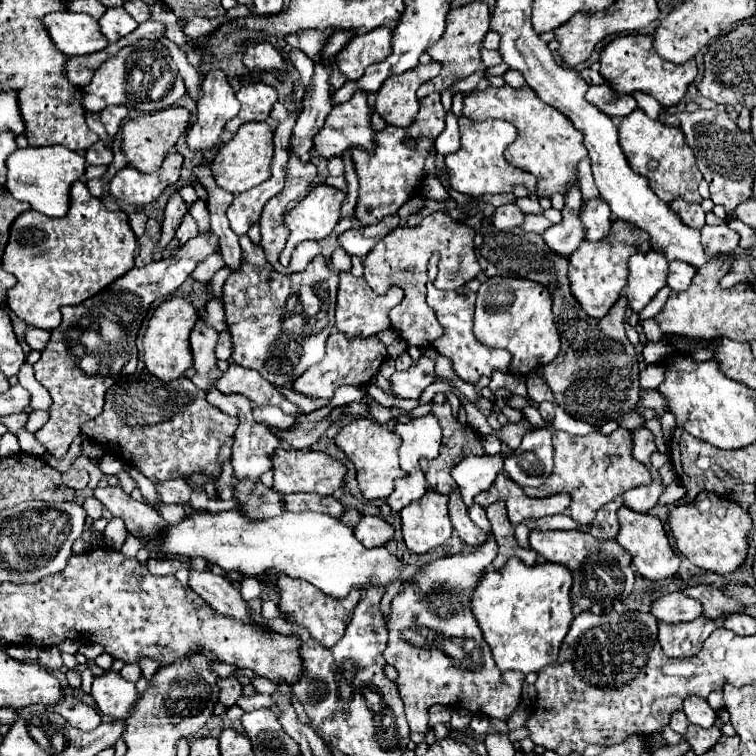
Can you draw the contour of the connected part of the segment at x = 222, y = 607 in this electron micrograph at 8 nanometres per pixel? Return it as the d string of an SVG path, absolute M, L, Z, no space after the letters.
M203 569L203 571L190 570L188 584L213 609L219 609L219 613L223 613L223 615L231 613L231 617L243 617L243 621L247 621L247 619L253 621L247 615L247 605L241 597L239 589L235 589L219 573L213 573L211 569Z

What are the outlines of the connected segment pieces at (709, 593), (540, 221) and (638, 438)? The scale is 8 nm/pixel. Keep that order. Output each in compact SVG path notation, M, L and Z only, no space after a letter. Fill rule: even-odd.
M711 585L689 587L683 593L691 595L691 597L697 597L697 601L703 601L705 617L709 617L713 621L721 619L721 615L733 615L733 613L741 613L743 611L743 603L739 599L727 597L719 589L713 589Z
M525 215L525 221L521 227L527 232L543 233L545 229L551 227L551 221L545 219L543 215Z
M645 427L633 429L633 457L641 463L649 463L649 457L655 453L655 437Z

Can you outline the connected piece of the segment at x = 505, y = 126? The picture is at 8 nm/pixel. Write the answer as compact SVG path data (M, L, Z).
M459 117L459 129L461 129L461 149L445 157L451 187L455 191L473 197L483 197L487 193L493 195L511 193L515 185L525 185L531 193L535 193L535 177L531 177L527 171L509 165L507 159L503 157L507 145L511 145L517 137L517 129L511 123L501 119L487 119L483 123L473 123L467 117Z

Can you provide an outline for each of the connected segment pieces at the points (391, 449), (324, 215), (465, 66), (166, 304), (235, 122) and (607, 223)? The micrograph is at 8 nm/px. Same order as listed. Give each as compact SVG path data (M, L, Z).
M355 417L337 433L335 443L339 449L345 451L345 455L355 465L359 487L367 499L389 497L393 493L395 479L405 477L403 469L399 467L399 455L397 455L397 449L401 445L401 437L397 433L393 433L387 425L381 425L381 423L367 419L367 417Z
M317 185L297 207L285 215L285 225L289 227L291 237L287 241L287 249L281 253L281 265L289 265L291 251L297 243L307 239L321 241L333 231L341 219L339 209L343 199L343 191L329 185Z
M473 1L463 7L451 9L447 15L447 29L441 37L439 43L435 43L427 53L431 55L433 61L441 63L445 73L459 73L459 79L475 73L481 65L479 51L481 43L489 31L489 7L483 1Z
M183 297L165 299L153 311L153 317L149 319L149 325L147 325L147 331L143 337L143 347L145 347L145 367L157 379L161 379L161 381L179 379L185 373L185 369L193 367L193 357L191 357L191 349L189 349L189 335L193 331L197 317L199 317L197 309L189 301L185 301Z
M253 83L253 85L245 85L239 89L237 99L241 103L241 111L235 119L231 119L225 129L235 133L243 123L249 121L267 121L273 103L277 101L277 91L271 85L265 83Z
M589 199L583 201L579 209L579 219L583 225L583 233L587 241L599 241L607 235L607 229L611 227L611 211L609 205L603 199Z

